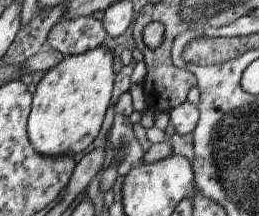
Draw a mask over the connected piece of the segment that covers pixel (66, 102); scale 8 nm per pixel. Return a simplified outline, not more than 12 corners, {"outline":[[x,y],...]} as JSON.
{"outline":[[113,53],[65,55],[27,121],[42,155],[74,157],[111,112]]}

